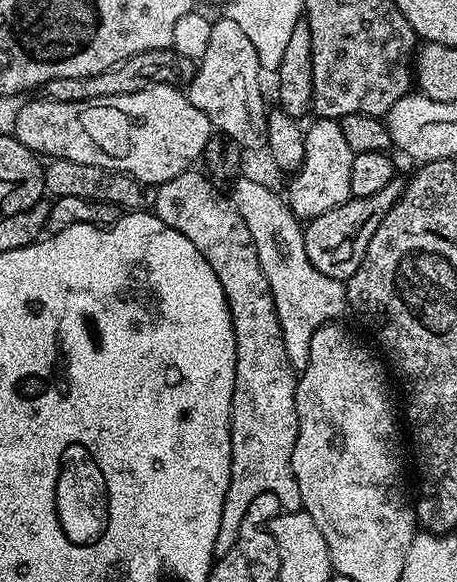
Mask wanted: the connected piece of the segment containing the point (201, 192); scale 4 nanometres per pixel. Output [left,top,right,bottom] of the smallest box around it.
[154,170,301,558]

